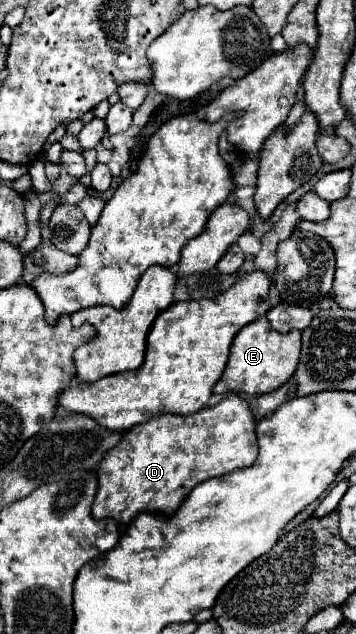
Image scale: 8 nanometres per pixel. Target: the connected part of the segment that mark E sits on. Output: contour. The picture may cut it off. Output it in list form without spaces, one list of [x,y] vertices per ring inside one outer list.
[[[258,318],[250,324],[246,324],[234,338],[232,348],[230,348],[230,358],[228,364],[224,368],[222,378],[218,380],[218,384],[214,386],[214,394],[226,394],[226,392],[248,392],[248,394],[266,394],[276,390],[278,386],[282,386],[296,370],[300,358],[300,330],[290,330],[288,334],[280,334],[276,330],[272,330],[272,326],[268,324],[266,318]]]

